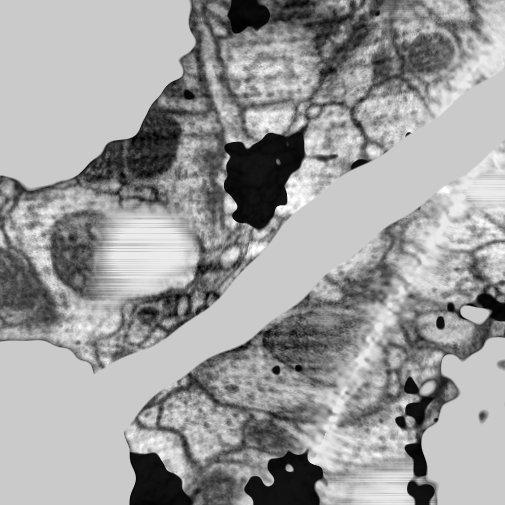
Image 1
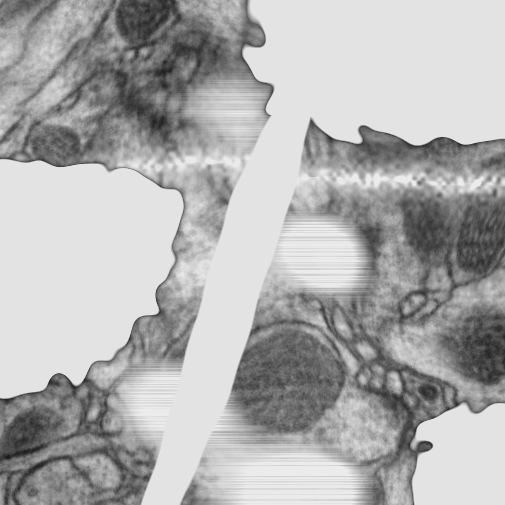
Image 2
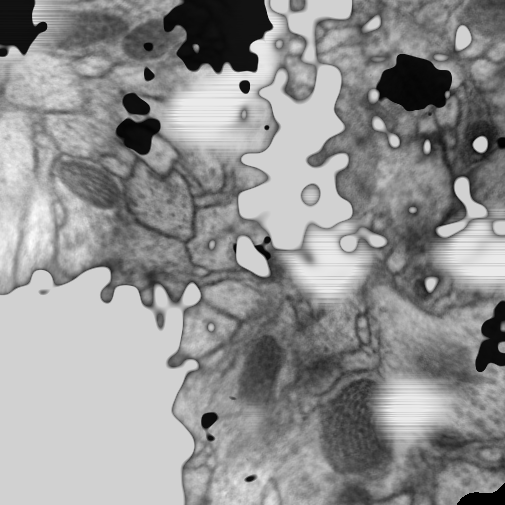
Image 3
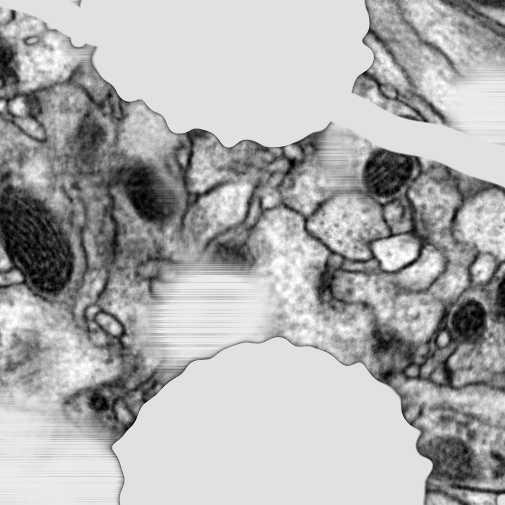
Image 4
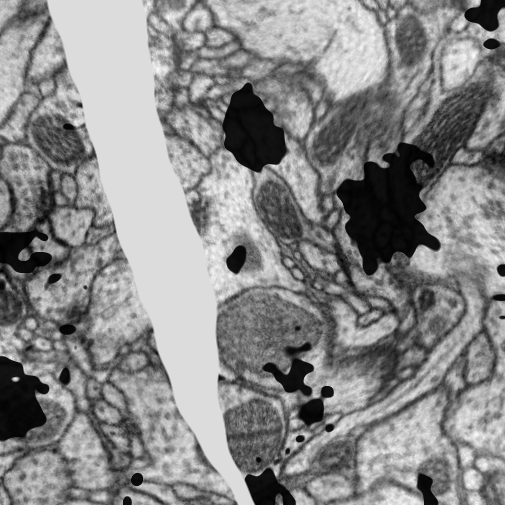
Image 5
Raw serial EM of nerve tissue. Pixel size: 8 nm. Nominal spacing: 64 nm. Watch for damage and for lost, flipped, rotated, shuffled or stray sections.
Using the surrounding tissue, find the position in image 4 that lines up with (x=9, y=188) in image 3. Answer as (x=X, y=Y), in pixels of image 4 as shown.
(x=431, y=72)

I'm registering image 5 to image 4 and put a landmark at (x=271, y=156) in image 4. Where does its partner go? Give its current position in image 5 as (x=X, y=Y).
(x=222, y=97)

